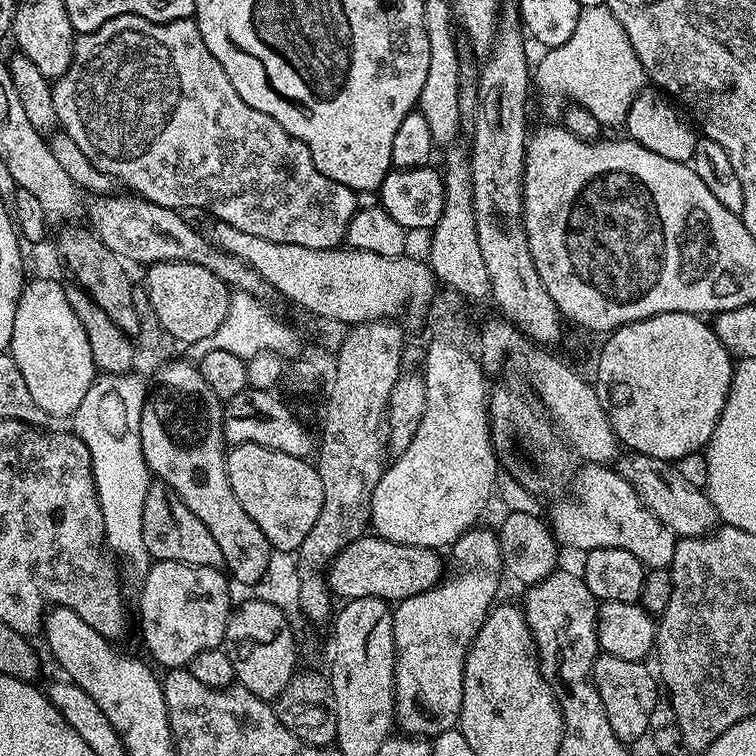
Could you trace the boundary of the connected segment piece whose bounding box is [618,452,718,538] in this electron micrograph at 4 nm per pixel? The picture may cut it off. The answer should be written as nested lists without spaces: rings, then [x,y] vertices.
[[[641,452],[626,456],[618,464],[620,476],[626,482],[630,482],[630,486],[634,486],[638,498],[642,498],[642,502],[651,510],[654,518],[658,518],[658,522],[666,525],[676,537],[706,536],[717,527],[716,507],[712,505],[707,491],[690,486],[678,474],[675,463],[650,458]]]

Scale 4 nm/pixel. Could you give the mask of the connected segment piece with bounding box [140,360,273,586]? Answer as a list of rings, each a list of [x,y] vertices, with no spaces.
[[[172,360],[160,368],[155,387],[142,406],[140,441],[149,473],[159,483],[170,486],[210,530],[218,550],[222,550],[224,568],[233,581],[253,586],[266,574],[273,546],[258,530],[258,522],[242,510],[234,498],[226,463],[224,404],[206,386],[199,367],[184,360]]]

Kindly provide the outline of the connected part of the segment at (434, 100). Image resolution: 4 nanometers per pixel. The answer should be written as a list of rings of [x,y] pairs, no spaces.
[[[426,2],[423,6],[423,25],[430,43],[430,63],[417,107],[426,118],[428,126],[430,126],[433,141],[440,142],[440,140],[450,139],[457,132],[460,111],[462,111],[460,102],[460,82],[462,78],[458,74],[456,46],[452,36],[454,17],[451,5],[446,2],[444,4]]]

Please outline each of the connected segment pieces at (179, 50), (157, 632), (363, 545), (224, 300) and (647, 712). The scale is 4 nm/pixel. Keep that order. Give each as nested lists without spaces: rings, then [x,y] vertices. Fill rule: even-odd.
[[[119,16],[110,18],[98,30],[83,33],[76,40],[76,48],[72,52],[72,65],[66,74],[55,77],[52,84],[54,110],[59,127],[68,133],[70,138],[106,174],[112,176],[117,185],[125,184],[129,193],[154,202],[163,208],[184,210],[188,208],[205,208],[213,212],[216,220],[226,222],[230,226],[238,226],[238,230],[246,230],[246,234],[255,234],[257,238],[266,238],[270,242],[286,242],[294,246],[310,246],[311,248],[338,248],[345,243],[352,215],[358,207],[357,193],[342,186],[342,182],[334,182],[334,178],[326,178],[322,170],[318,170],[312,161],[312,155],[306,145],[294,138],[274,118],[262,114],[262,110],[254,110],[246,102],[242,102],[242,94],[234,90],[234,82],[222,70],[218,58],[210,54],[202,34],[198,30],[195,19],[171,20],[169,24],[155,24],[141,16]]]
[[[157,560],[143,576],[140,636],[149,654],[161,664],[161,669],[185,667],[198,654],[219,649],[225,643],[234,603],[228,589],[229,577],[221,569]]]
[[[374,534],[360,536],[332,560],[326,570],[328,587],[335,597],[350,601],[378,597],[399,603],[415,594],[425,593],[443,579],[441,556],[435,549],[406,546]]]
[[[177,260],[147,265],[145,272],[148,273],[145,274],[142,284],[150,298],[150,306],[154,306],[154,314],[158,314],[161,329],[167,335],[169,332],[174,339],[181,340],[184,344],[196,344],[199,340],[211,341],[214,330],[218,330],[218,326],[222,326],[223,320],[226,319],[226,310],[232,301],[230,289],[222,282],[222,278],[210,274],[206,266]]]
[[[601,654],[596,657],[592,667],[592,685],[598,690],[598,698],[602,698],[602,710],[606,710],[606,722],[610,722],[610,730],[614,730],[617,738],[629,746],[635,745],[635,740],[642,739],[644,735],[646,737],[649,735],[653,727],[652,715],[656,712],[656,699],[659,696],[661,699],[662,696],[653,669],[651,672],[646,665],[647,663],[639,660]]]

